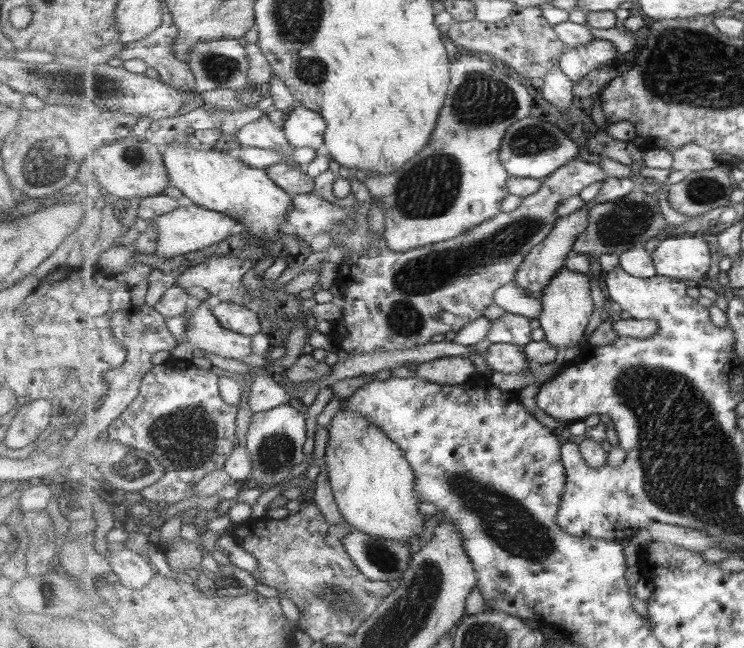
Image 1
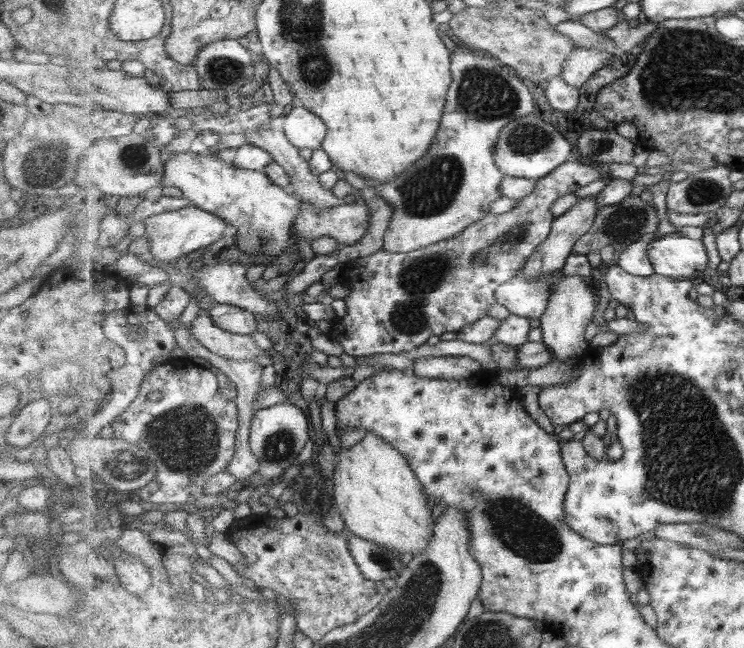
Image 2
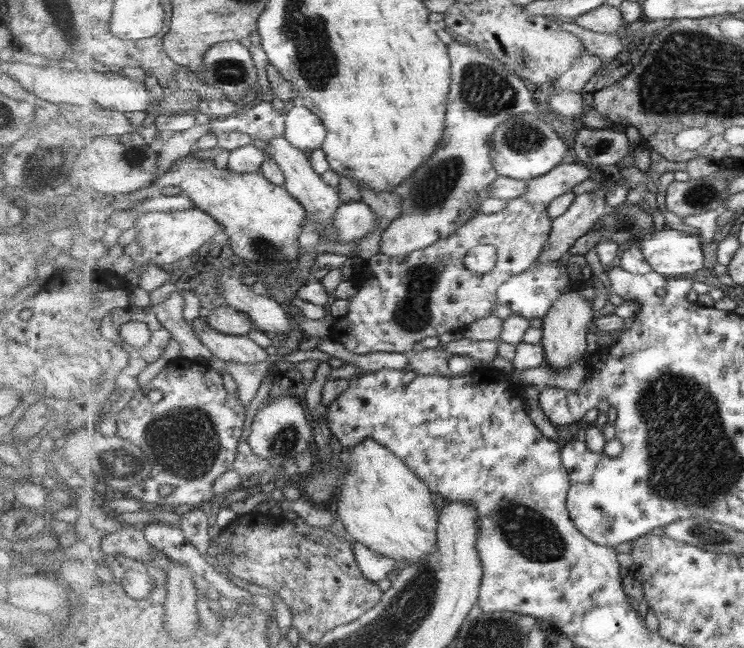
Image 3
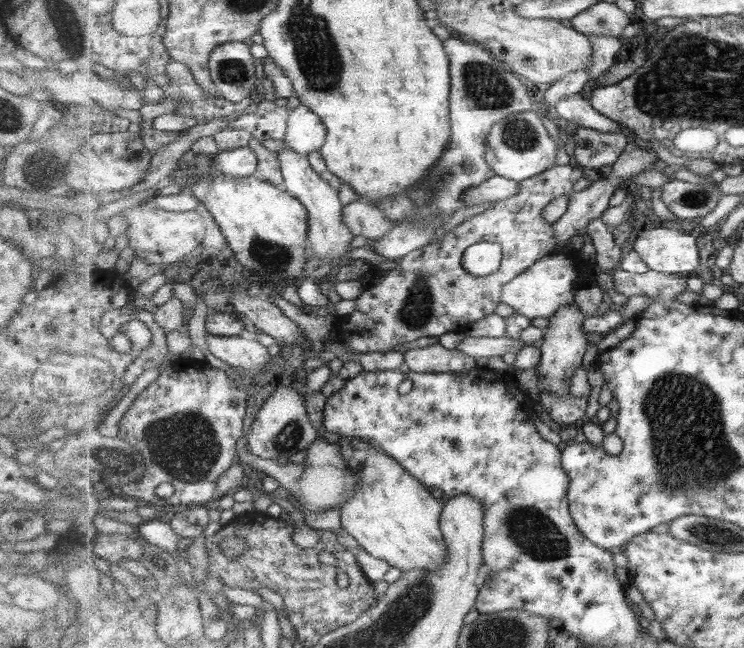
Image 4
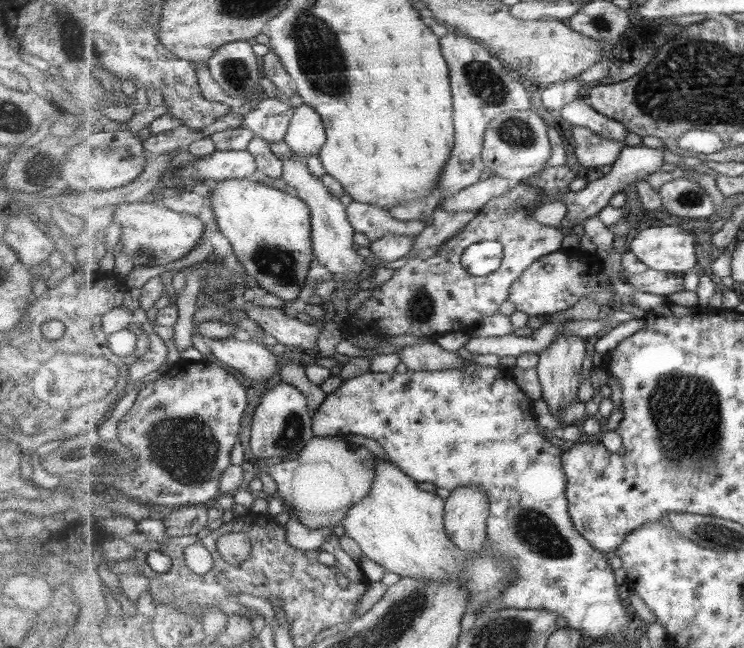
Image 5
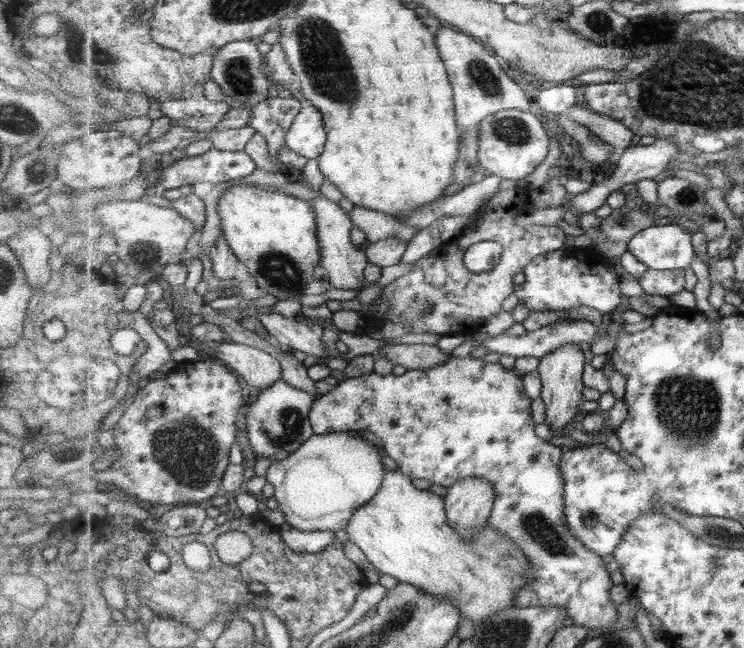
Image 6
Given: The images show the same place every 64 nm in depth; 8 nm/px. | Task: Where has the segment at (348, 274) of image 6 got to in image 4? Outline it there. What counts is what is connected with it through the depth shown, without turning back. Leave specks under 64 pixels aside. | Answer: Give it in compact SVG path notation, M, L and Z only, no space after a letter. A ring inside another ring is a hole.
M285 143L285 148L275 152L279 162L281 162L284 183L282 187L289 192L289 195L300 199L307 208L309 214L309 233L308 239L314 254L321 260L330 260L333 264L334 271L338 270L335 264L340 267L349 258L349 244L353 240L353 232L349 230L349 226L343 222L343 202L339 200L339 192L327 183L322 174L317 174L306 155L301 155L291 149Z

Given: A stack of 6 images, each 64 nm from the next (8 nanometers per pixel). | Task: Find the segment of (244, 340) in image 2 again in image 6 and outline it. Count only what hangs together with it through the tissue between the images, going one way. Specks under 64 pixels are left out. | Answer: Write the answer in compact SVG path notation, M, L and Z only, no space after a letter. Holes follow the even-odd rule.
M207 341L204 348L210 349L230 369L233 368L246 382L253 395L281 381L281 362L269 352L253 346L234 343Z

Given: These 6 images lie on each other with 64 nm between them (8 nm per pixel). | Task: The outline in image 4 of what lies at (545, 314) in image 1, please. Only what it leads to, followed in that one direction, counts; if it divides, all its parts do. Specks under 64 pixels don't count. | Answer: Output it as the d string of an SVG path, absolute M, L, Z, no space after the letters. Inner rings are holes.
M573 303L560 308L551 316L550 323L545 329L543 342L539 346L542 357L537 367L541 378L546 382L544 386L546 390L544 391L548 390L554 396L569 396L572 394L568 382L583 364L583 358L585 358L585 352L587 352L587 334L582 329L584 327L582 324L586 318L579 310L579 306Z

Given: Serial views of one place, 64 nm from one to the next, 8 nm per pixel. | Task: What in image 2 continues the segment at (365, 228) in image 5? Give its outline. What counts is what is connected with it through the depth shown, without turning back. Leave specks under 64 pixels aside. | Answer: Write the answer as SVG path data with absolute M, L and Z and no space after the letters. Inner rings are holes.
M350 201L331 209L317 209L314 204L302 202L294 232L316 239L332 237L343 245L357 244L369 229L369 208L363 202Z

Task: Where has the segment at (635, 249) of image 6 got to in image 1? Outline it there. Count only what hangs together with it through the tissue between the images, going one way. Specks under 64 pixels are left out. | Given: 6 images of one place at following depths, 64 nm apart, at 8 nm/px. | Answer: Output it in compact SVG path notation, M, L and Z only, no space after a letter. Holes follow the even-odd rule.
M679 235L666 238L653 249L657 274L678 281L701 283L711 268L711 250L701 236Z

